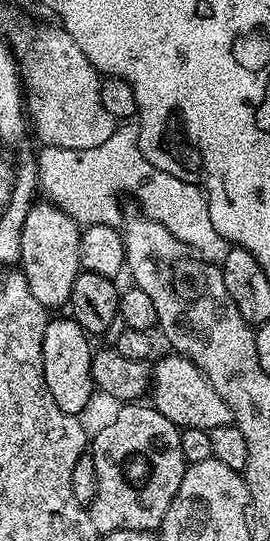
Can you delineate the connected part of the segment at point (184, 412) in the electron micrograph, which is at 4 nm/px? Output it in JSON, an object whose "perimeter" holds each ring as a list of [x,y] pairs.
{"perimeter":[[[171,354],[164,356],[160,361],[155,361],[152,370],[152,387],[150,389],[150,403],[158,409],[163,416],[170,418],[177,428],[197,428],[211,432],[218,426],[233,423],[230,406],[210,386],[210,382],[201,374],[200,367],[190,362],[184,356]]]}

